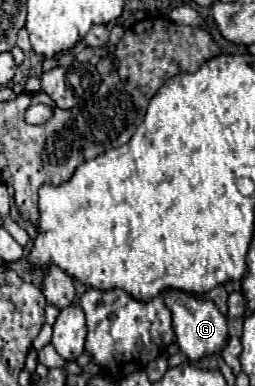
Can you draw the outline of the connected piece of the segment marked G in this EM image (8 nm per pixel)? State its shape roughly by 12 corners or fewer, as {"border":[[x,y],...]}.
{"border":[[164,292],[178,346],[196,364],[222,352],[226,316],[192,294]]}

